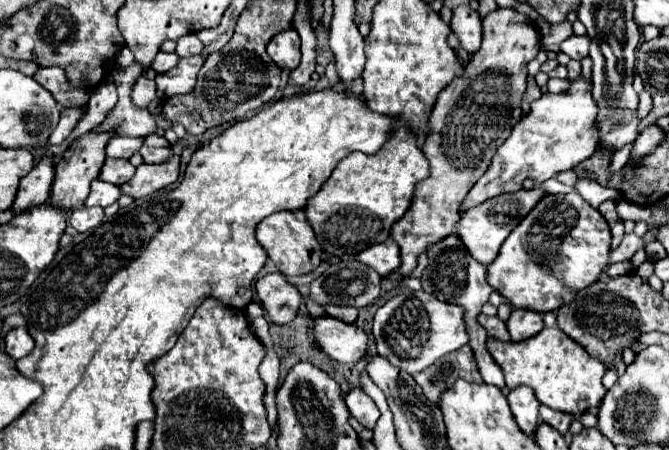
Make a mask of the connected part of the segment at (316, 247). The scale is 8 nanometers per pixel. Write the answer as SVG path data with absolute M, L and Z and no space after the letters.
M282 210L264 218L256 226L256 240L260 242L260 246L264 246L268 258L276 264L278 272L284 276L302 276L312 272L320 264L322 250L320 250L320 244L316 242L312 226L308 226L308 222L294 218L292 212Z

